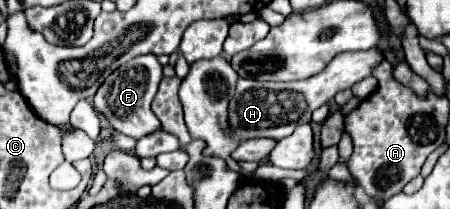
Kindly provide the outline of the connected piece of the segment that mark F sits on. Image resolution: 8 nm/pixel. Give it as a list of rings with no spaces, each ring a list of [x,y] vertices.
[[[153,54],[133,58],[125,66],[117,68],[99,86],[99,90],[95,94],[95,100],[93,100],[93,106],[95,106],[97,112],[101,112],[109,120],[109,124],[115,132],[139,140],[145,134],[153,134],[153,130],[159,130],[159,120],[151,110],[151,100],[157,92],[157,86],[161,82],[161,78],[163,78],[161,64],[157,62],[157,58]]]

